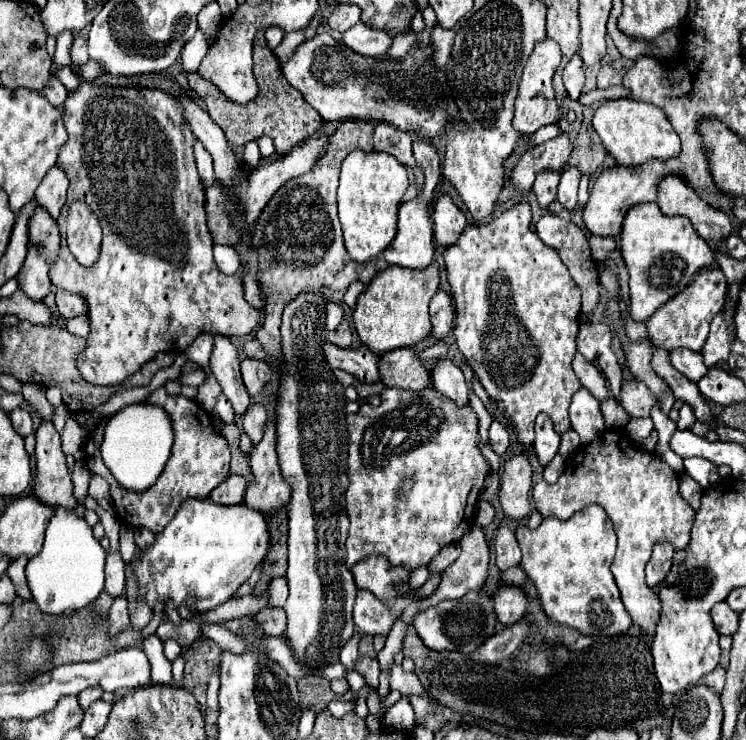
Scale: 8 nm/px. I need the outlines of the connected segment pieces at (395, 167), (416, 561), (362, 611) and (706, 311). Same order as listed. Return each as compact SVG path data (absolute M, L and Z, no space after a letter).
M351 152L341 164L337 210L345 248L355 262L377 258L397 232L397 210L407 190L407 170L393 156L383 152Z
M387 388L381 394L381 404L377 408L363 404L357 414L349 414L347 428L351 442L351 484L345 494L351 520L347 536L347 566L353 568L371 554L385 556L393 566L403 566L405 570L427 566L443 546L457 542L471 526L475 504L483 492L483 482L489 476L489 462L477 448L477 416L473 408L459 408L435 388L425 388L421 392Z
M359 590L357 600L355 600L355 610L353 610L353 620L355 626L361 634L369 634L369 636L377 636L377 634L385 634L391 624L395 622L395 618L409 606L409 604L417 604L425 598L415 598L413 594L405 596L405 598L397 598L393 604L393 610L389 610L381 600L377 600L371 592Z
M709 268L701 270L697 278L681 290L673 300L663 304L649 320L647 320L647 332L649 340L657 344L659 348L665 350L675 350L675 348L689 348L693 352L701 352L711 320L723 310L725 306L725 296L727 296L727 280L719 268Z

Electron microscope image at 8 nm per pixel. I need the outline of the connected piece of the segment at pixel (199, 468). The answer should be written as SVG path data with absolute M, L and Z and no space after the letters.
M157 388L143 402L163 408L171 418L173 434L175 434L173 454L169 456L169 464L167 464L165 472L161 472L161 476L157 478L157 484L153 484L153 488L147 488L145 492L125 492L125 488L121 488L121 484L117 484L117 480L113 480L113 476L105 468L105 464L101 460L101 452L99 452L107 418L97 422L89 432L89 438L85 444L85 464L91 470L91 474L103 476L109 482L111 500L113 500L117 518L121 522L129 522L129 518L133 518L133 524L127 524L129 528L147 528L153 534L157 534L157 532L161 532L161 528L165 528L165 524L169 524L169 520L173 520L173 512L177 512L181 502L185 502L187 498L207 498L211 494L211 490L217 488L229 476L231 452L227 446L227 440L215 430L211 414L205 412L205 408L199 402L185 398L183 394L171 396L171 394L167 394L165 388Z

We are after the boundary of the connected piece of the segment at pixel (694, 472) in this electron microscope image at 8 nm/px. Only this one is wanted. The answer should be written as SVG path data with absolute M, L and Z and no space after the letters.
M685 458L685 472L697 480L703 488L711 486L711 478L713 478L713 484L719 482L719 474L715 472L715 464L709 462L709 460L703 460L703 458Z

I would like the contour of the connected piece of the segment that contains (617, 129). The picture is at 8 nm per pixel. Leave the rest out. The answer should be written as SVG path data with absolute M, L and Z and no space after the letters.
M631 98L607 100L597 108L593 128L601 136L607 152L621 166L639 166L649 160L669 160L679 154L679 136L671 128L667 116L661 108L647 102Z

